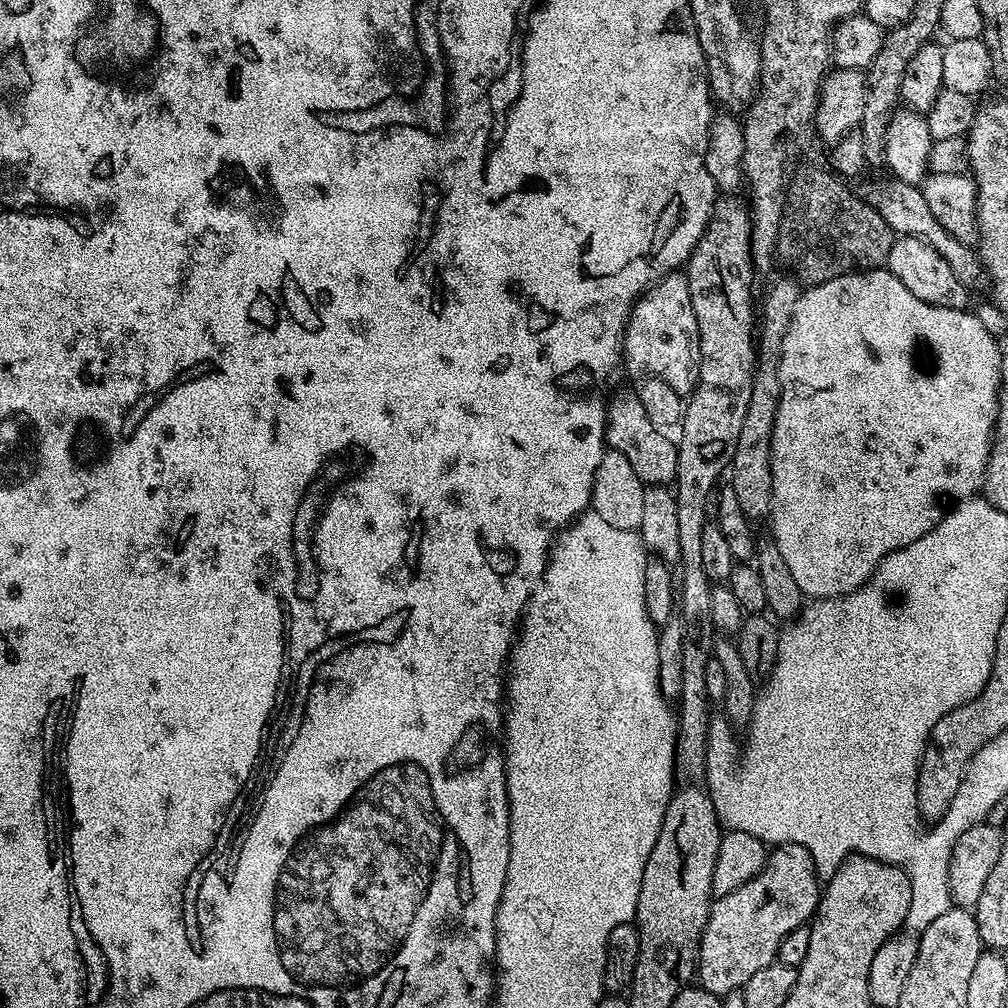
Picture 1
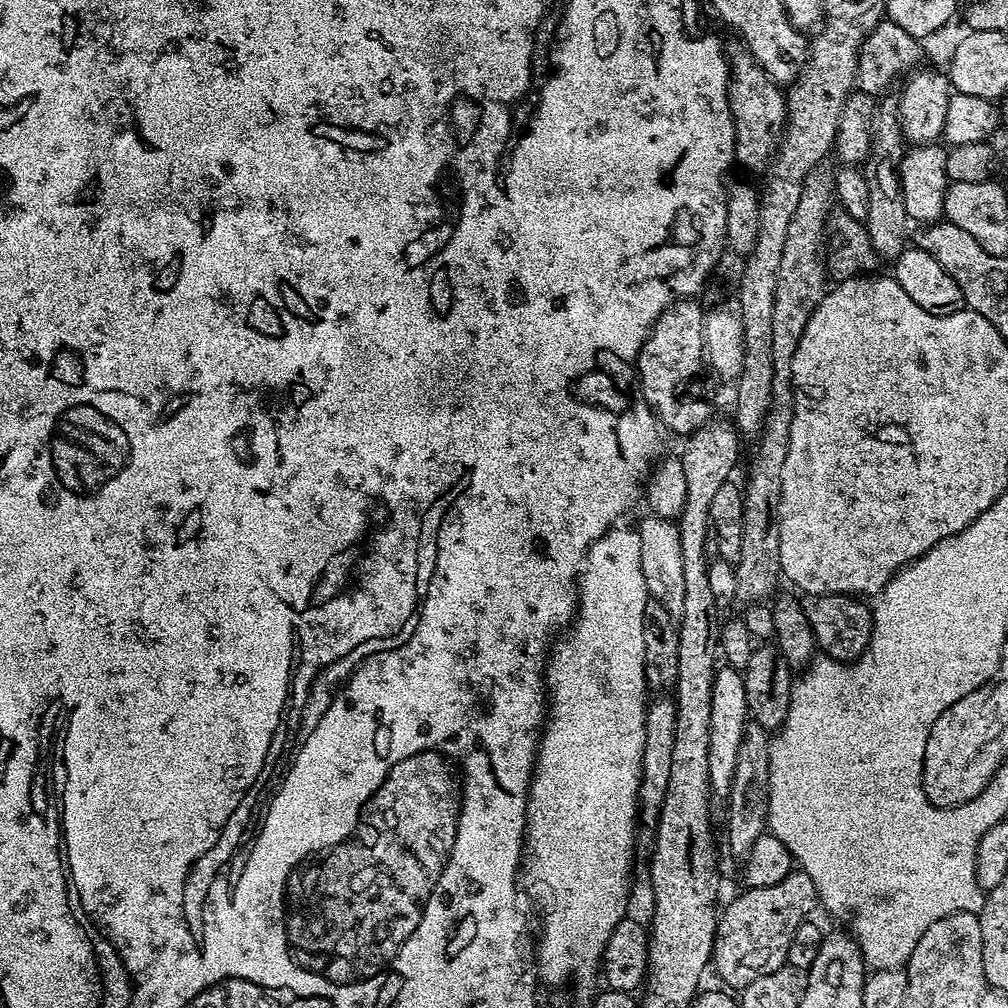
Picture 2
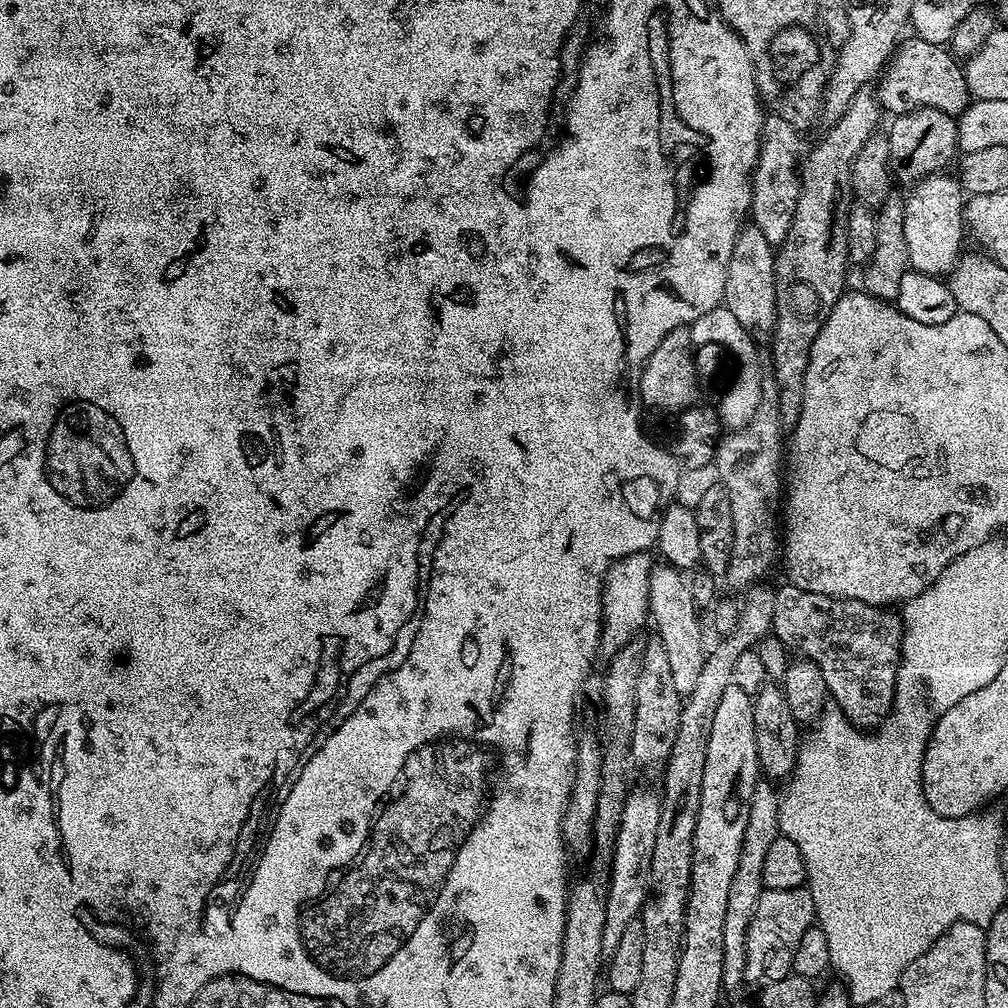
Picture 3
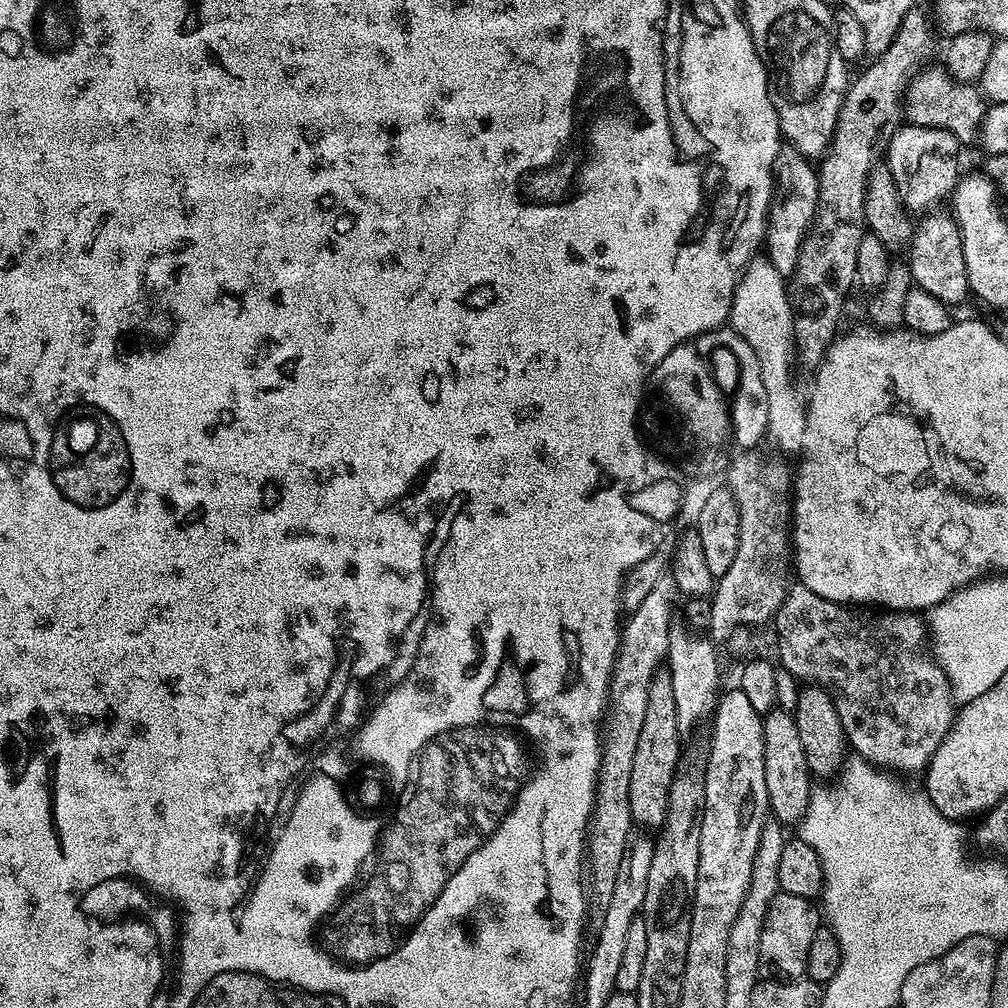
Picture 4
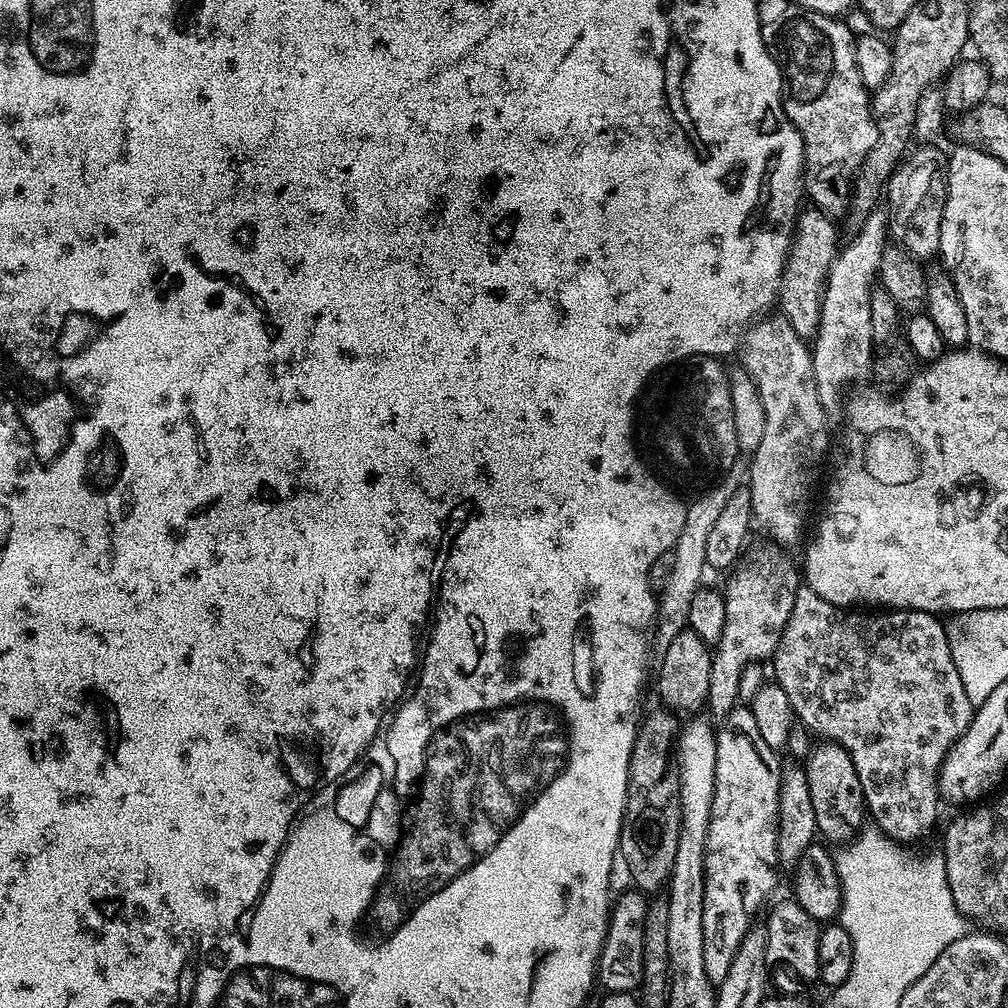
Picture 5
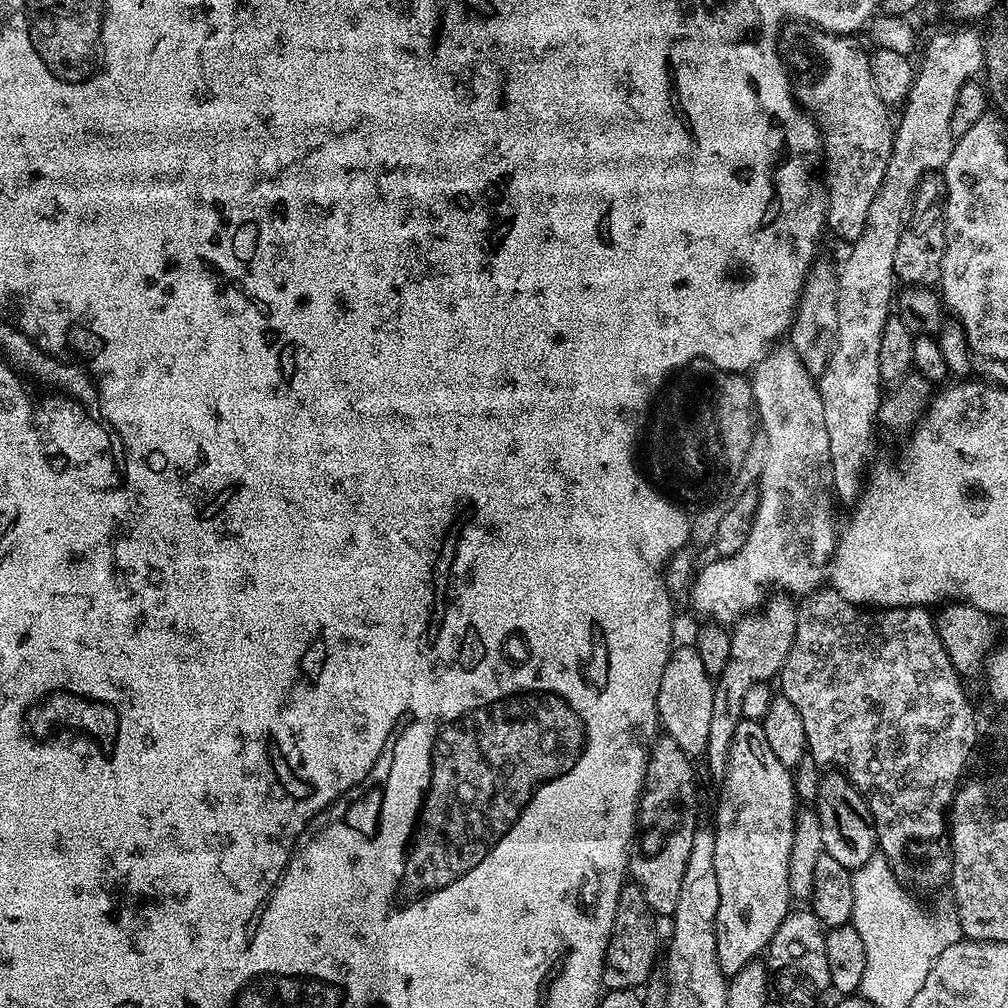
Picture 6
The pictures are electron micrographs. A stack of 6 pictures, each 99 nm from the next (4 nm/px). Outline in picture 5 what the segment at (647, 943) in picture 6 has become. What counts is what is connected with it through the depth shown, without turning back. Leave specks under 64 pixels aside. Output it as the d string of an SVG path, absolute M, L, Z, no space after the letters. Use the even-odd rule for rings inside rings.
M639 890L615 897L608 914L608 933L600 951L598 984L605 993L635 993L644 982L644 947L646 946L646 914L649 897Z

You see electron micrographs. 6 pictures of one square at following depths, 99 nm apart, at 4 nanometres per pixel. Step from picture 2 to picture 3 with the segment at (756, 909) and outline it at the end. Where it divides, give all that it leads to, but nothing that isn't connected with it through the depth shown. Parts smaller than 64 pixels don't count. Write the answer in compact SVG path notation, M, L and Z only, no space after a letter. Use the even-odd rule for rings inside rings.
M807 887L794 890L765 890L760 895L758 910L754 910L754 918L750 922L746 938L745 981L760 982L765 978L781 980L789 975L792 972L792 955L798 946L798 938L802 938L802 934L806 934L806 930L813 927L815 918L814 898Z

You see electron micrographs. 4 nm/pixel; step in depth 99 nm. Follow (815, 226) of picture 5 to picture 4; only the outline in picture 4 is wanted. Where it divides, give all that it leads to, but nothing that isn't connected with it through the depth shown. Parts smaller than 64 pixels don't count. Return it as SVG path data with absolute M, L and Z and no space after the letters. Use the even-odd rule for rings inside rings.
M791 146L781 147L780 157L776 159L774 196L774 203L768 213L766 259L772 263L774 270L778 270L780 276L788 278L798 266L800 248L815 221L820 197L820 178L817 169L809 157Z

